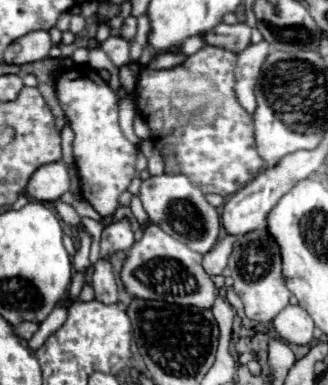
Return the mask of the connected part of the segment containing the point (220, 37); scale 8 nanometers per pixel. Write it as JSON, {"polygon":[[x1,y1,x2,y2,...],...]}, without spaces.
{"polygon":[[218,24,212,32,204,34,204,38,210,46,218,46,234,54,240,54,246,46,250,46,250,32,252,30,248,24]]}

